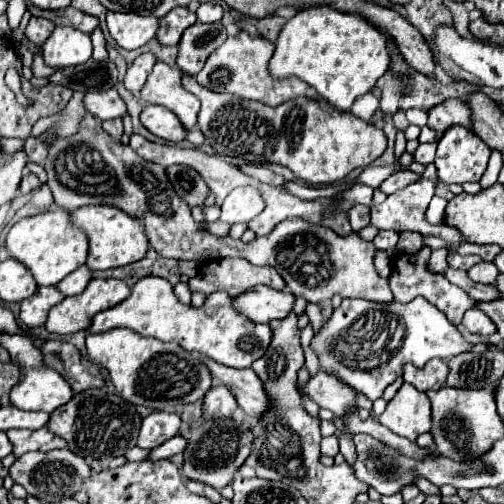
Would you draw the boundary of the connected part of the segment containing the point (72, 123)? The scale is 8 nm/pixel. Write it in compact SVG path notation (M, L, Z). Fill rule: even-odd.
M74 93L72 95L72 99L70 99L70 105L64 109L64 113L58 113L56 117L44 117L42 121L38 121L36 125L34 125L34 129L32 129L32 137L38 137L38 135L42 135L50 125L56 125L56 129L58 129L58 133L60 135L72 135L72 133L76 133L78 129L80 129L80 123L82 123L82 119L88 115L88 111L86 111L86 107L84 107L84 93Z

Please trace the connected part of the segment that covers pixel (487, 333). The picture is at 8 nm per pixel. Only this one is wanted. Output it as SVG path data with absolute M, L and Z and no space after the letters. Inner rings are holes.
M478 309L466 311L466 315L462 319L462 325L472 335L480 335L480 337L492 337L496 333L496 325L492 323L492 319Z

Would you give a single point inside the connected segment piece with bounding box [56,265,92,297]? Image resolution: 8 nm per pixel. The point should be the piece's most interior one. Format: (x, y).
(76, 282)

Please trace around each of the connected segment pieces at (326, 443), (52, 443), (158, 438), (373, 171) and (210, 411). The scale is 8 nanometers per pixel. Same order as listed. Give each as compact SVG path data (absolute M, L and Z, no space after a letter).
M330 435L330 437L322 437L322 455L338 455L338 437L336 435Z
M46 427L38 429L38 431L26 431L26 429L10 429L8 433L10 443L14 445L14 455L22 457L28 451L40 451L40 453L48 453L52 449L64 449L66 441L62 441L62 437L52 435Z
M152 411L148 417L142 419L138 447L154 449L174 437L180 429L180 415L168 411Z
M390 165L390 167L368 167L362 171L362 175L358 175L356 183L380 185L380 181L384 181L390 173L394 173L394 165Z
M218 385L218 387L210 387L208 393L202 399L202 417L206 421L210 419L230 419L232 413L236 411L236 401L234 395L230 393L230 389Z

